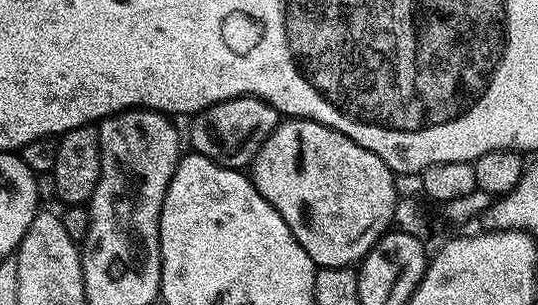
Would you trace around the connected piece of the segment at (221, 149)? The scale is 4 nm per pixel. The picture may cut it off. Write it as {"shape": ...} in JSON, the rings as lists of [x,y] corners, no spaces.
{"shape":[[[240,95],[238,99],[224,99],[222,103],[212,103],[212,105],[210,105],[209,107],[203,108],[202,111],[196,112],[196,114],[194,114],[192,118],[188,120],[189,139],[187,135],[187,143],[188,143],[188,146],[189,146],[189,143],[191,146],[193,146],[193,147],[190,147],[192,154],[202,155],[203,157],[207,157],[210,161],[212,161],[212,163],[219,164],[220,167],[232,167],[234,169],[245,169],[245,168],[248,168],[250,164],[252,164],[253,158],[255,158],[255,156],[257,155],[257,150],[261,148],[261,145],[263,141],[266,139],[266,137],[268,137],[270,133],[273,132],[275,128],[277,128],[278,122],[279,122],[279,112],[277,112],[277,110],[273,108],[271,104],[265,102],[265,100],[263,99],[257,98],[256,95]]]}

